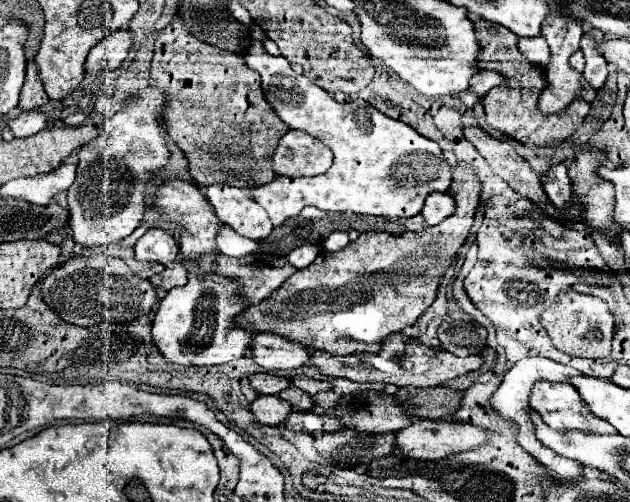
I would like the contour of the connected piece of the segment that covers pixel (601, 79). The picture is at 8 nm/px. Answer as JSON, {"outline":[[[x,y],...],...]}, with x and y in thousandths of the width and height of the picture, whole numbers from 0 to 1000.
{"outline":[[[932,66],[925,70],[925,86],[922,86],[922,102],[929,110],[929,141],[925,141],[925,153],[932,157],[932,165],[938,165],[938,173],[944,181],[951,181],[960,161],[963,161],[963,149],[967,149],[967,133],[963,133],[963,122],[957,118],[957,110],[951,106],[948,98],[948,86],[941,82],[941,74],[935,74]]]}

